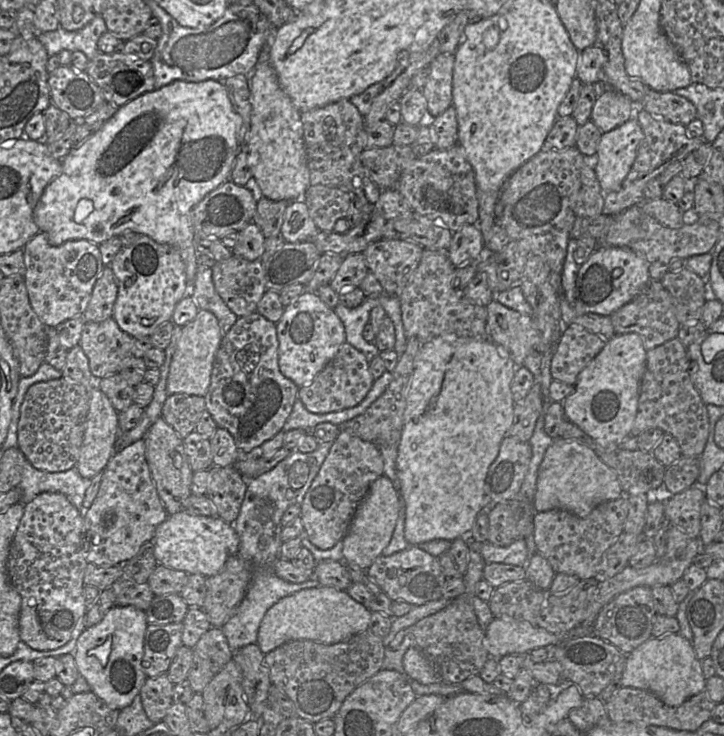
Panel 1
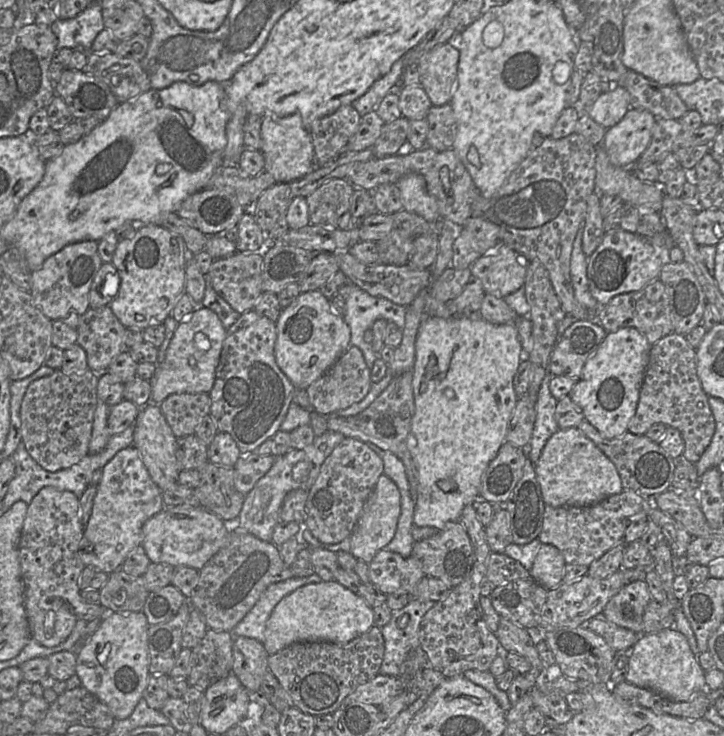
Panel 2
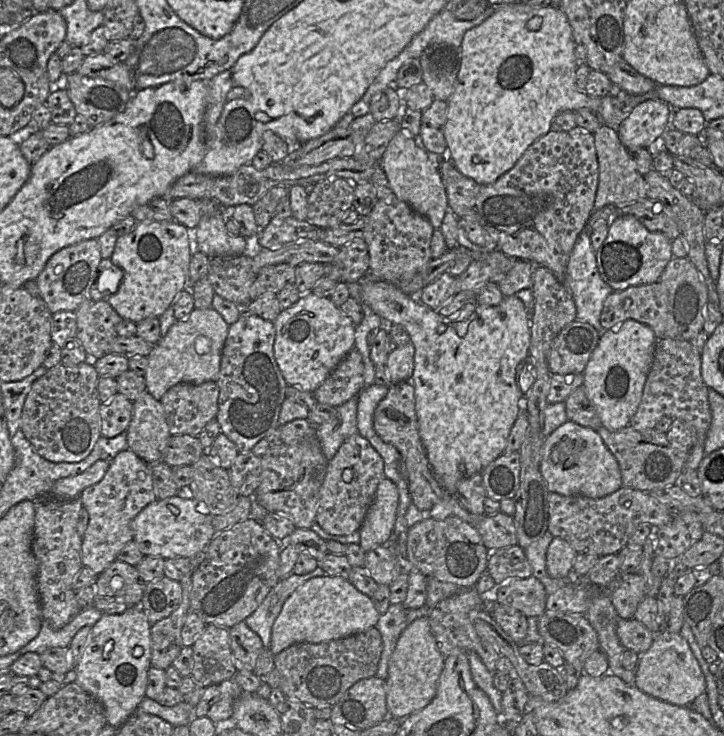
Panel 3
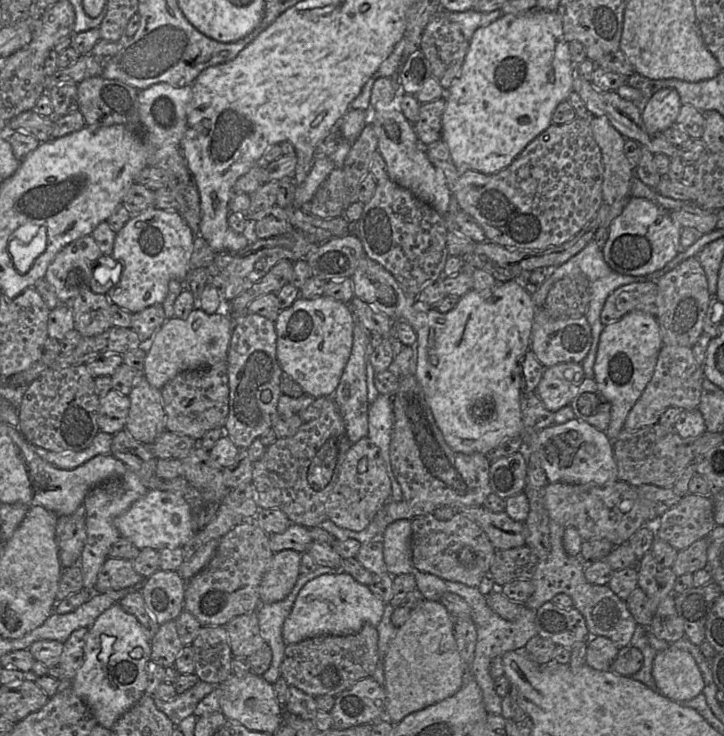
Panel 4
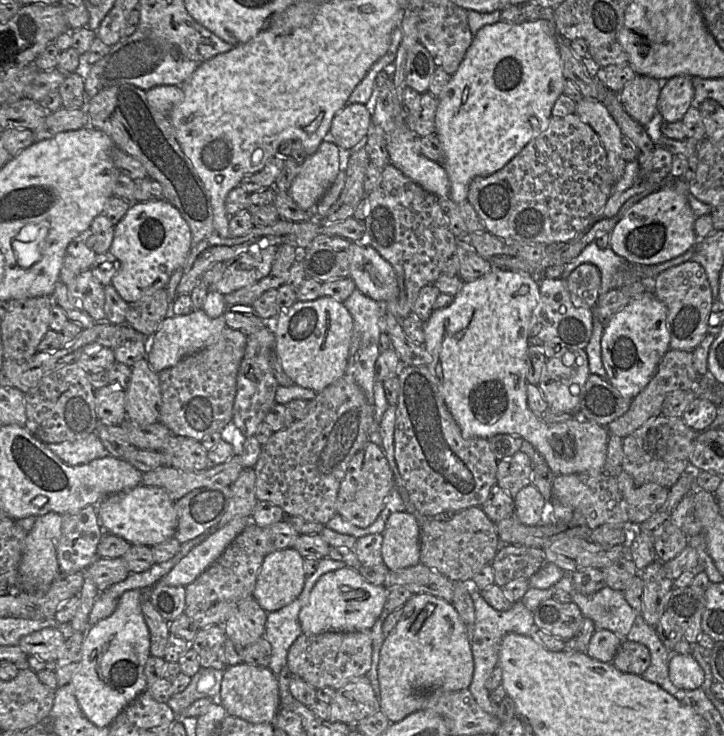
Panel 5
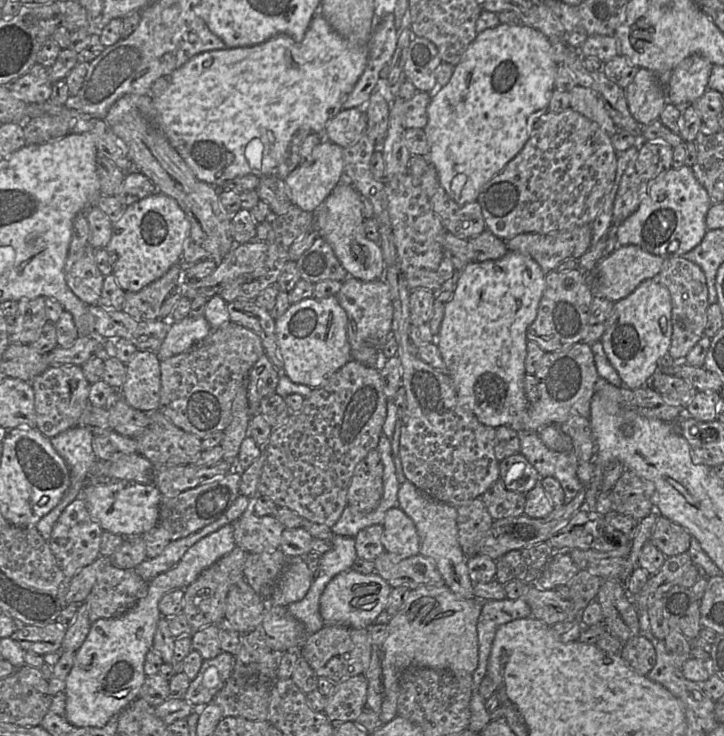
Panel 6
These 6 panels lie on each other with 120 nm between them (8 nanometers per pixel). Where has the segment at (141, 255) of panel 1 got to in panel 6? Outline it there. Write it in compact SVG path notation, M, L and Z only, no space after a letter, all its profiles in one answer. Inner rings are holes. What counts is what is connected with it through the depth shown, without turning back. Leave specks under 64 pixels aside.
M156 191L125 207L119 220L112 223L112 236L105 247L118 259L112 265L112 274L126 292L137 292L163 276L171 266L179 263L190 223L177 201Z

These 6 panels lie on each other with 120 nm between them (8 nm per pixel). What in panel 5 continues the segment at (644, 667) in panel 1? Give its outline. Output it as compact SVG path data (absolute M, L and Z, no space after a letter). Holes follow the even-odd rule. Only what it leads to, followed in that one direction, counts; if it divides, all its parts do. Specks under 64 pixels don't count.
M674 653L669 660L669 678L679 689L695 690L704 681L704 672L691 654Z

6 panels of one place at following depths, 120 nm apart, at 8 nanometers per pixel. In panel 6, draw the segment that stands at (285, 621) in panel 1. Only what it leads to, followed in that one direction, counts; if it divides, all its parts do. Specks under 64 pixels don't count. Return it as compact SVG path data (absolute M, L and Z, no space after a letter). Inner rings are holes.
M350 568L333 577L320 597L320 615L325 625L368 628L386 608L392 587L376 572L362 574Z

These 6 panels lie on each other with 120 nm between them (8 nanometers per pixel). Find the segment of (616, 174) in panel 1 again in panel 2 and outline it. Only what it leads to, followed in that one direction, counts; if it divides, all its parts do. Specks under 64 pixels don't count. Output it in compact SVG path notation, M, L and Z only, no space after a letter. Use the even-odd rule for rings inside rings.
M630 108L604 135L602 147L610 162L618 167L633 166L649 145L655 122L649 111Z

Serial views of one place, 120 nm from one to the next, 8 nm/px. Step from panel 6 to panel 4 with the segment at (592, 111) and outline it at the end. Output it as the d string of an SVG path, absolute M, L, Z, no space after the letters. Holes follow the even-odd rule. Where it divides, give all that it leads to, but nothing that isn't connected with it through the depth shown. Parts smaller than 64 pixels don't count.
M593 116L589 120L589 126L602 154L603 203L612 204L625 197L631 197L631 181L635 170L624 153L626 138L604 116Z

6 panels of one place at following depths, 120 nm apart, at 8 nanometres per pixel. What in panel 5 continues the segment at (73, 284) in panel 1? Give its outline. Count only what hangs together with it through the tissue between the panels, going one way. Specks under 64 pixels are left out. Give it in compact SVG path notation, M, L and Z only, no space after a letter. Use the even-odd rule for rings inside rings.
M88 228L69 243L60 270L60 282L67 285L81 272L91 268L96 256L94 250L87 245L91 236L91 229Z

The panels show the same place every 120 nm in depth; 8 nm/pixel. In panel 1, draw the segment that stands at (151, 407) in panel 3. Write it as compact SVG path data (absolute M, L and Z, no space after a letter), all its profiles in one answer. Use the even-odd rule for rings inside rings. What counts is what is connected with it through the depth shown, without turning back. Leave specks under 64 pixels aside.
M159 417L148 429L143 440L151 476L166 512L172 515L184 510L184 501L192 494L191 484L194 472L188 462L183 439L163 417Z

